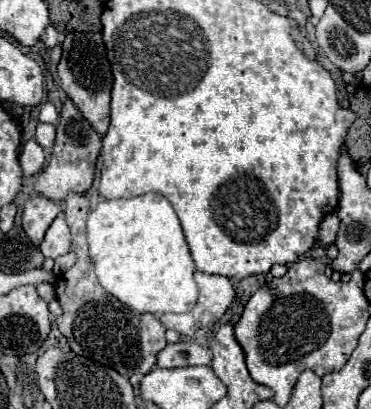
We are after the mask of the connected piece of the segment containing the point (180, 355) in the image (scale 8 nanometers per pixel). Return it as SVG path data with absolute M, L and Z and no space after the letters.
M178 341L166 345L160 353L156 353L156 367L190 367L190 365L210 365L212 355L210 349L194 343L194 341Z

